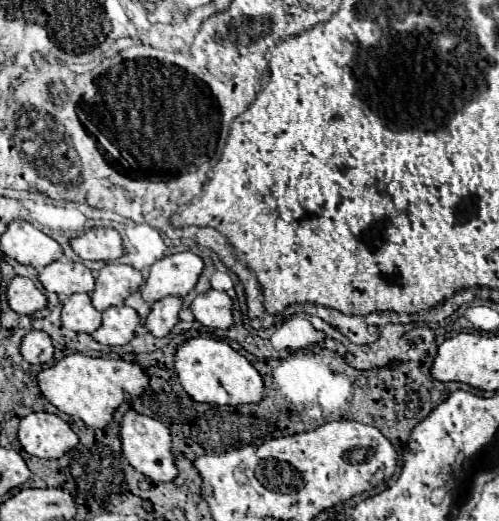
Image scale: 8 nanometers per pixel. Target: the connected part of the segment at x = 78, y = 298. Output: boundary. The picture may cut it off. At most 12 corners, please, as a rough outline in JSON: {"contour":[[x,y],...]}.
{"contour":[[87,293],[63,303],[61,321],[71,331],[91,333],[101,313]]}

